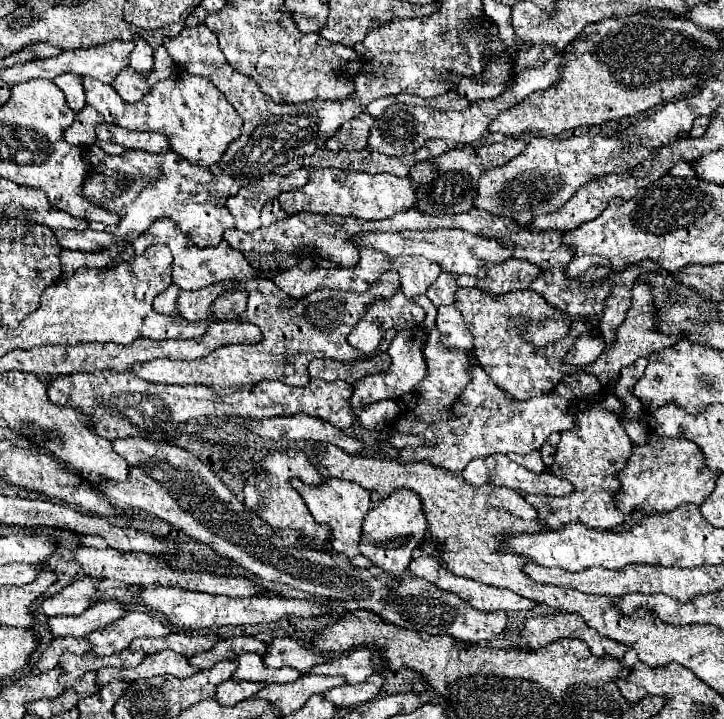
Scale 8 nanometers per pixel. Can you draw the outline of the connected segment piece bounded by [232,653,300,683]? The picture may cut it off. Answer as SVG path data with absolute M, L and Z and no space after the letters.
M250 653L250 655L240 655L236 659L238 667L232 675L232 679L240 681L260 681L260 683L290 683L300 677L300 671L292 667L282 667L282 669L270 669L262 663L260 655Z

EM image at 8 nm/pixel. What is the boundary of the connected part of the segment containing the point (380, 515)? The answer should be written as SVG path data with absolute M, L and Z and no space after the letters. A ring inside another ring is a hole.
M398 489L366 513L360 551L366 559L370 559L384 573L394 575L394 577L402 577L402 573L406 571L406 567L412 561L412 549L424 541L424 535L426 535L424 529L426 529L426 519L424 519L418 495L408 489ZM400 537L406 537L406 543L392 549L390 543L394 543Z

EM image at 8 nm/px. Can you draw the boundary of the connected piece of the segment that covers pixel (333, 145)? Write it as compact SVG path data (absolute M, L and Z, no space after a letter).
M368 113L358 115L358 119L346 121L334 137L326 141L326 147L332 151L362 151L366 149L368 131L372 127L374 119Z

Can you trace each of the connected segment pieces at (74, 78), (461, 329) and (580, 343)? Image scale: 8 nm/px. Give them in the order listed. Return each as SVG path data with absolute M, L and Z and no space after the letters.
M60 75L58 79L54 79L54 83L64 91L66 101L70 103L74 113L84 109L84 105L86 105L84 89L82 89L82 81L78 79L78 75Z
M438 307L438 317L436 317L436 327L440 331L440 339L444 347L450 349L460 349L460 351L470 351L470 359L474 357L474 341L470 331L464 325L464 319L456 307Z
M580 337L574 345L574 349L568 351L566 363L574 365L590 365L596 361L596 357L602 353L604 341L600 337Z

